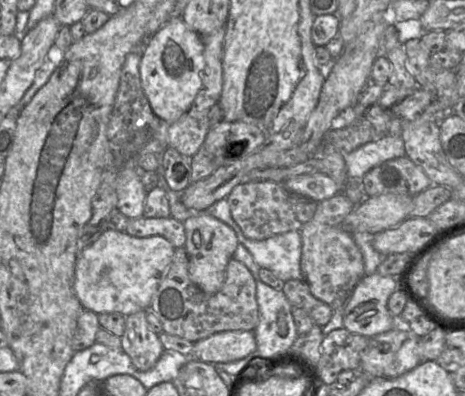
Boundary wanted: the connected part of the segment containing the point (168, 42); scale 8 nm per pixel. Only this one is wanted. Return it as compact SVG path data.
M173 16L149 37L140 62L140 78L155 115L170 125L186 113L201 88L201 71L204 67L203 40L184 23L181 16Z

